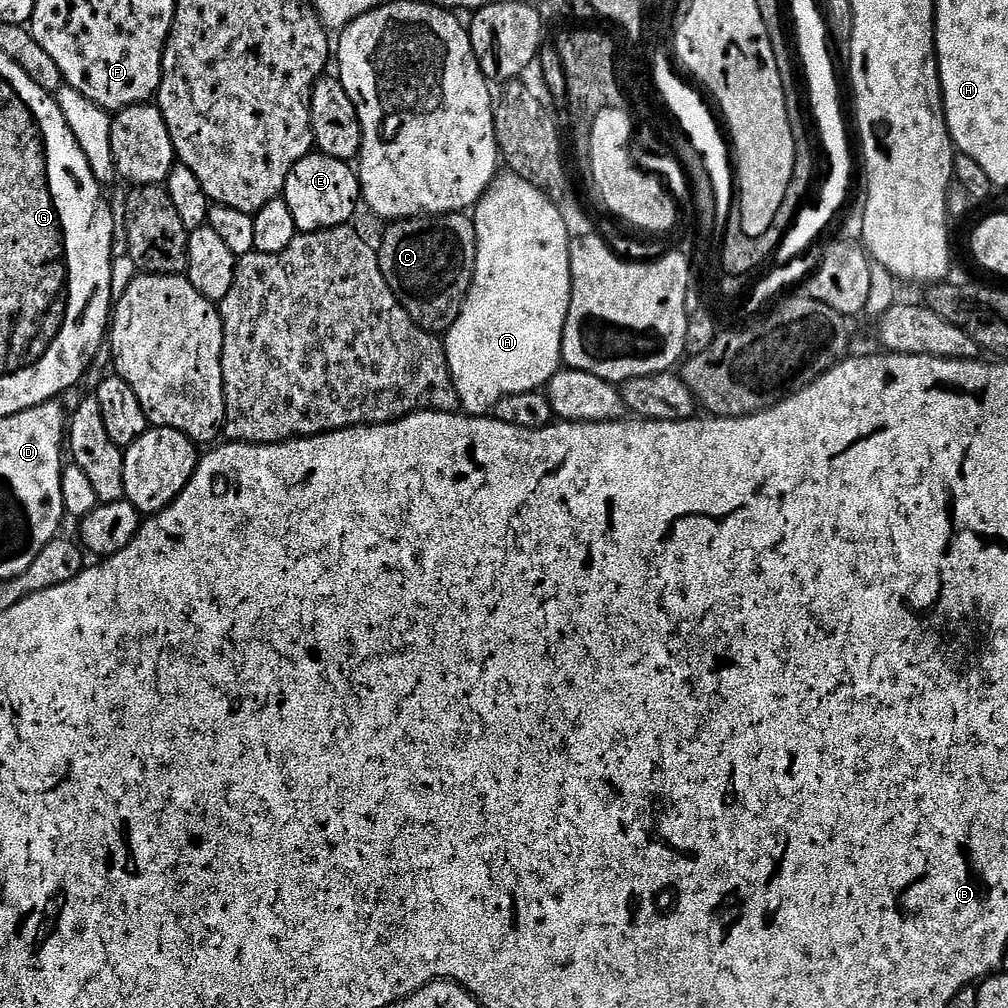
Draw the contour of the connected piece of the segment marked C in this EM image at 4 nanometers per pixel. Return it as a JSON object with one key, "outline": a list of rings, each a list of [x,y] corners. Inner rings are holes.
{"outline":[[[449,214],[447,216],[434,216],[431,218],[413,218],[411,220],[398,220],[387,225],[384,237],[378,243],[378,255],[380,258],[380,269],[390,286],[392,293],[399,298],[400,305],[410,314],[412,321],[419,328],[425,328],[426,331],[433,334],[444,334],[456,324],[456,319],[460,316],[460,311],[464,308],[464,299],[469,299],[473,291],[472,274],[476,270],[476,221],[468,214]]]}

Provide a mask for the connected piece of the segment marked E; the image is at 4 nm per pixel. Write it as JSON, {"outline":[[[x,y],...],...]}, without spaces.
{"outline":[[[309,154],[292,165],[284,183],[282,198],[290,206],[290,214],[294,214],[297,233],[338,228],[347,225],[356,207],[361,207],[360,178],[357,169],[349,162],[321,154]]]}

